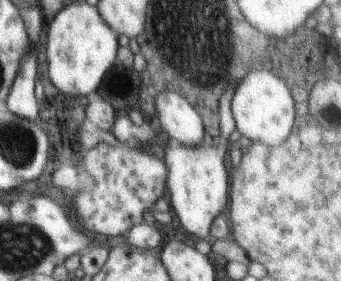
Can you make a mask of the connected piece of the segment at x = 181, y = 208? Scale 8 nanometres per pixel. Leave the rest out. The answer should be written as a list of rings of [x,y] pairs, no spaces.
[[[170,139],[165,148],[165,165],[167,168],[167,199],[172,205],[180,224],[189,234],[203,239],[210,234],[212,220],[228,204],[228,172],[224,164],[225,147],[208,146],[200,142],[198,146],[184,146]]]

